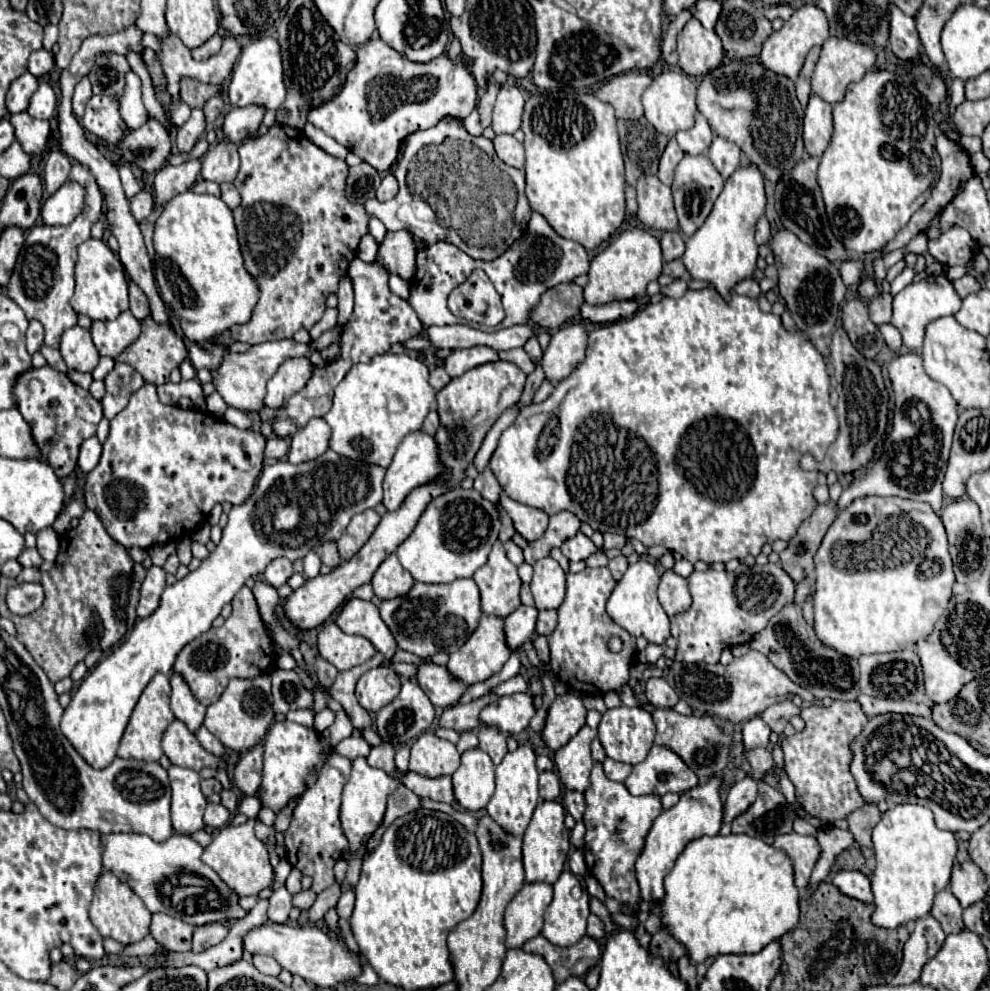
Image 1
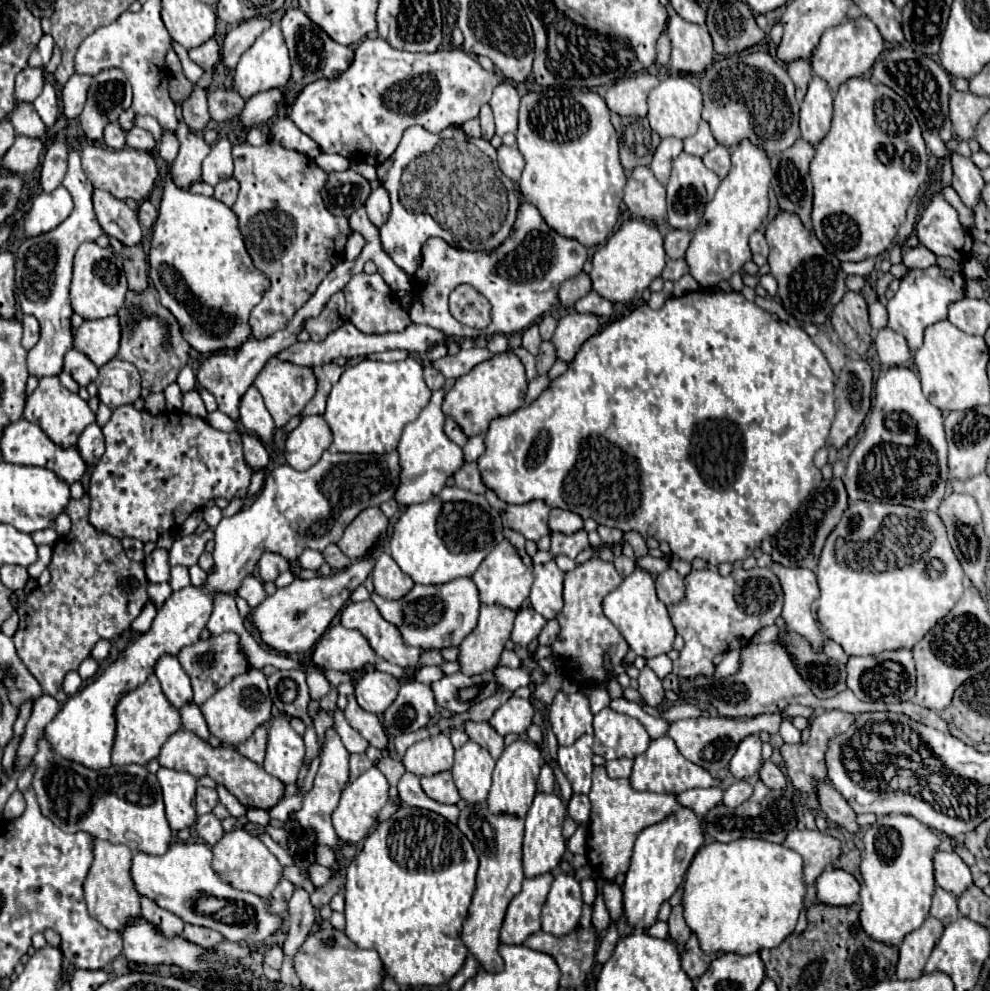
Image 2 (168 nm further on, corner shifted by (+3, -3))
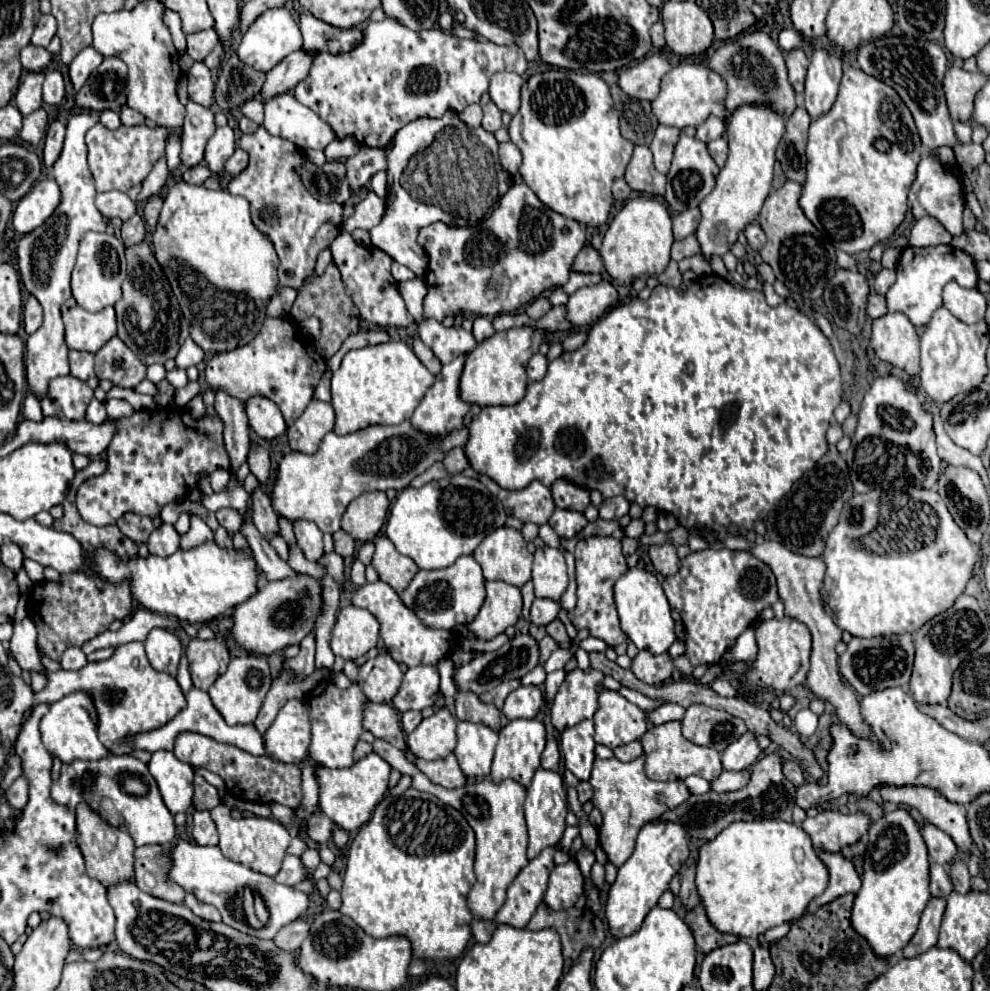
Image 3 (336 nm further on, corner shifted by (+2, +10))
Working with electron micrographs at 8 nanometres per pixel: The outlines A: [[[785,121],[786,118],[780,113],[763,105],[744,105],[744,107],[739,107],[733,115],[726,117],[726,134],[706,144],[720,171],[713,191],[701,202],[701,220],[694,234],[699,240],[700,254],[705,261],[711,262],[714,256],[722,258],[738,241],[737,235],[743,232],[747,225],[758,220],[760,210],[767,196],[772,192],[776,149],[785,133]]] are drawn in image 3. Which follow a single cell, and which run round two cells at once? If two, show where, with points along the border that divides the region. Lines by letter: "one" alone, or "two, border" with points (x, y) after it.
A: two, border (725, 135), (728, 151), (726, 161), (720, 168)

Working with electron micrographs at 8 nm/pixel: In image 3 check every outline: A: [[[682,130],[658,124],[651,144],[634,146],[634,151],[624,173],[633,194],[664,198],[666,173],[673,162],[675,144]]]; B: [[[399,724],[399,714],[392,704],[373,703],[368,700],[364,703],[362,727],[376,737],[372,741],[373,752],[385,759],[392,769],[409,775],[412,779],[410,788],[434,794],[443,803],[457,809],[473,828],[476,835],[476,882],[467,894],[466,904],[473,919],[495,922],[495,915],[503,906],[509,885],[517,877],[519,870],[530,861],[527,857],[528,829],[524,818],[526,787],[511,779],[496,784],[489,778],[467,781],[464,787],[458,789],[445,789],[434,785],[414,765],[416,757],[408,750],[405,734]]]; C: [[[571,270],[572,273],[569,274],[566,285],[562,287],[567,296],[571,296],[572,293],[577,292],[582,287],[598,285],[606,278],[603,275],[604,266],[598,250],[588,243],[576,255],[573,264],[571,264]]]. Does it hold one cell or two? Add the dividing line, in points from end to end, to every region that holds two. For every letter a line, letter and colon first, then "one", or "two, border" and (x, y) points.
A: two, border (649, 146), (648, 149), (652, 156), (653, 165), (665, 174)
B: two, border (376, 738), (382, 738), (393, 744), (402, 750), (413, 762)
C: two, border (572, 272), (587, 273), (602, 274)

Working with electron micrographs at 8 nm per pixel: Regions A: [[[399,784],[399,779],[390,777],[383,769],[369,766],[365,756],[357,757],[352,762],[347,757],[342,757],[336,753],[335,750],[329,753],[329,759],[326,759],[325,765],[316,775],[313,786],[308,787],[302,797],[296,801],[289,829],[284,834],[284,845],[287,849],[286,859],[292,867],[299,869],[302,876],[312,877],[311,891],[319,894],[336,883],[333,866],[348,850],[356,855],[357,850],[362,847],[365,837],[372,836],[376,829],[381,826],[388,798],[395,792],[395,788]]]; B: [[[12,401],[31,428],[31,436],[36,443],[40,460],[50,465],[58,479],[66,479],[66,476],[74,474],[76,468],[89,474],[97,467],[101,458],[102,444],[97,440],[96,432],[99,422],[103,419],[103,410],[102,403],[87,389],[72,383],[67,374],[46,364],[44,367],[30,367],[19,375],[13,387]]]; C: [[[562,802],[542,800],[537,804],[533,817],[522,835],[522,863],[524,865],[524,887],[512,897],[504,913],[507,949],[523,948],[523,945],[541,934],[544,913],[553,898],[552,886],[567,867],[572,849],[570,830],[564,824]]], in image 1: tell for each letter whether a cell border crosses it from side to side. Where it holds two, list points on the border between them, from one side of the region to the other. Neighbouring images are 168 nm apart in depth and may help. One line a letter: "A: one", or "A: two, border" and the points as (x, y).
A: two, border (352, 762), (350, 773), (342, 787), (339, 808), (339, 820), (349, 849)
B: two, border (95, 436), (88, 437), (80, 445), (76, 461), (77, 467)
C: two, border (524, 884), (527, 882), (547, 882), (551, 886)

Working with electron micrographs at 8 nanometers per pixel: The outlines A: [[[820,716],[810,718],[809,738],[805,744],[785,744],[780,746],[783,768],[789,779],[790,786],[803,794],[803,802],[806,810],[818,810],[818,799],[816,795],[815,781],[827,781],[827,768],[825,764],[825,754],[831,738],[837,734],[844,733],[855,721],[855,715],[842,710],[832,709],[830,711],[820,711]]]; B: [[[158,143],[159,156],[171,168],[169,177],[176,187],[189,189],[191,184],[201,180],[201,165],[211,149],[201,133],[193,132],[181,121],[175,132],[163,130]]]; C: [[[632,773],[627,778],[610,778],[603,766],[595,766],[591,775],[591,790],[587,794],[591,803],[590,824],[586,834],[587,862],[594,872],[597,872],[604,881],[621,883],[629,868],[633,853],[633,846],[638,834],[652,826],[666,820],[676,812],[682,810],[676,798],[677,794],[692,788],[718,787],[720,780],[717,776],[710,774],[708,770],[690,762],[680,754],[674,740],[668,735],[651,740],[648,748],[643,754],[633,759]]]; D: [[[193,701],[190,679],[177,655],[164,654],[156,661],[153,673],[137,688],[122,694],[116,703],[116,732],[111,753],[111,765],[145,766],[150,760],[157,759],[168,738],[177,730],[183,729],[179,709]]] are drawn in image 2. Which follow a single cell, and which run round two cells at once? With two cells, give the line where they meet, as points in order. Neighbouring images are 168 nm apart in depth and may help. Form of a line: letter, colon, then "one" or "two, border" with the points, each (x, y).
A: one
B: two, border (175, 132), (178, 149), (170, 167)
C: two, border (629, 779), (630, 784), (635, 789), (657, 793), (673, 793), (675, 795)
D: two, border (152, 673), (159, 682), (163, 695), (171, 705), (178, 709)

